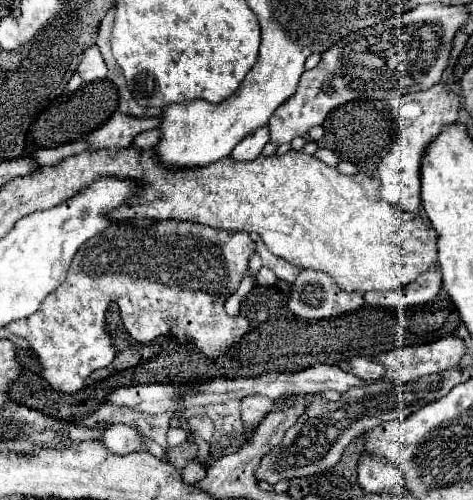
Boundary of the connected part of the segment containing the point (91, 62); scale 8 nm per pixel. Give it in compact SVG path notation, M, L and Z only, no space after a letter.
M95 44L85 48L83 58L77 66L77 74L83 78L83 82L95 82L95 80L101 80L107 76L105 60L103 60L99 48L95 48Z

